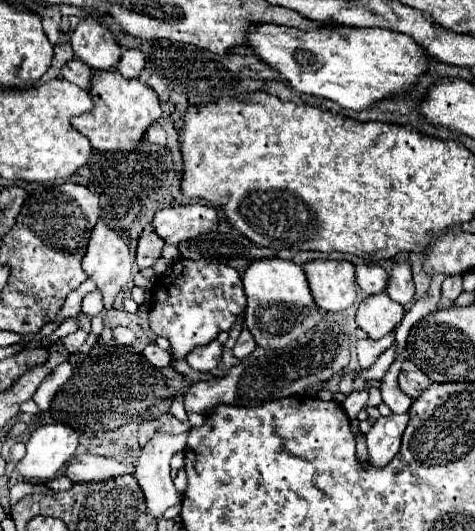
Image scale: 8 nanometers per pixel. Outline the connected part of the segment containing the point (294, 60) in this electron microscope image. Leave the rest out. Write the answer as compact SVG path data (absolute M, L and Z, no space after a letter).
M250 24L246 46L296 92L326 98L350 110L364 110L388 94L404 94L426 70L424 50L410 36L386 28L296 30L282 24Z

